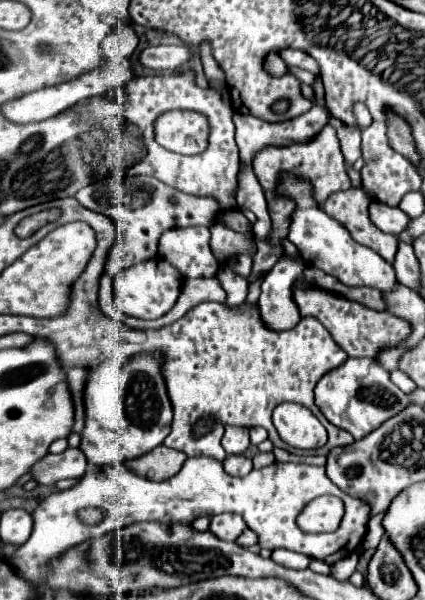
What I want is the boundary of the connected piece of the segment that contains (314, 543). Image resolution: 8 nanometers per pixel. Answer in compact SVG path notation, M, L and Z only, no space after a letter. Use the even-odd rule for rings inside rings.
M190 457L184 463L184 469L174 475L172 479L166 481L150 481L150 479L140 479L136 473L132 473L130 469L126 469L124 465L114 465L108 469L98 469L98 471L86 471L86 475L72 487L66 491L58 491L54 495L48 495L38 507L36 511L80 511L80 509L88 509L88 507L96 507L102 511L124 511L124 523L132 525L138 521L164 521L164 523L192 523L196 517L202 515L216 515L216 513L238 513L242 515L242 519L246 521L246 525L258 535L260 539L260 547L264 549L290 549L302 555L308 555L312 559L320 559L326 561L328 565L334 565L340 557L332 557L334 553L342 551L342 557L350 551L350 543L356 541L358 547L364 541L364 535L368 531L368 521L370 521L370 507L368 503L364 503L362 499L350 497L346 493L342 493L328 477L326 477L326 469L324 467L314 467L314 465L302 465L302 463L280 463L274 461L268 467L262 469L254 469L250 471L246 477L230 477L224 469L222 469L222 461L212 459L212 457ZM320 495L336 495L344 501L346 505L346 513L344 519L340 523L340 527L334 533L302 533L296 525L296 515L302 511L302 507L312 501L314 497Z

